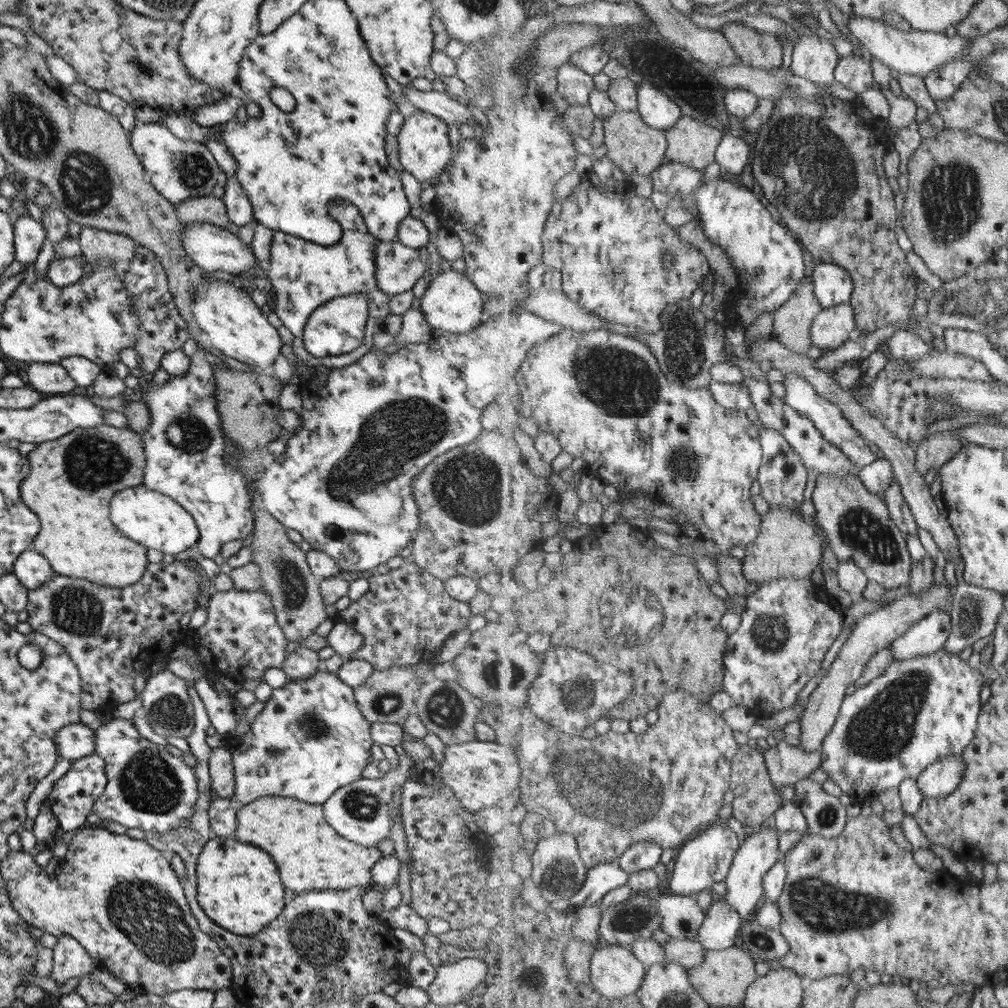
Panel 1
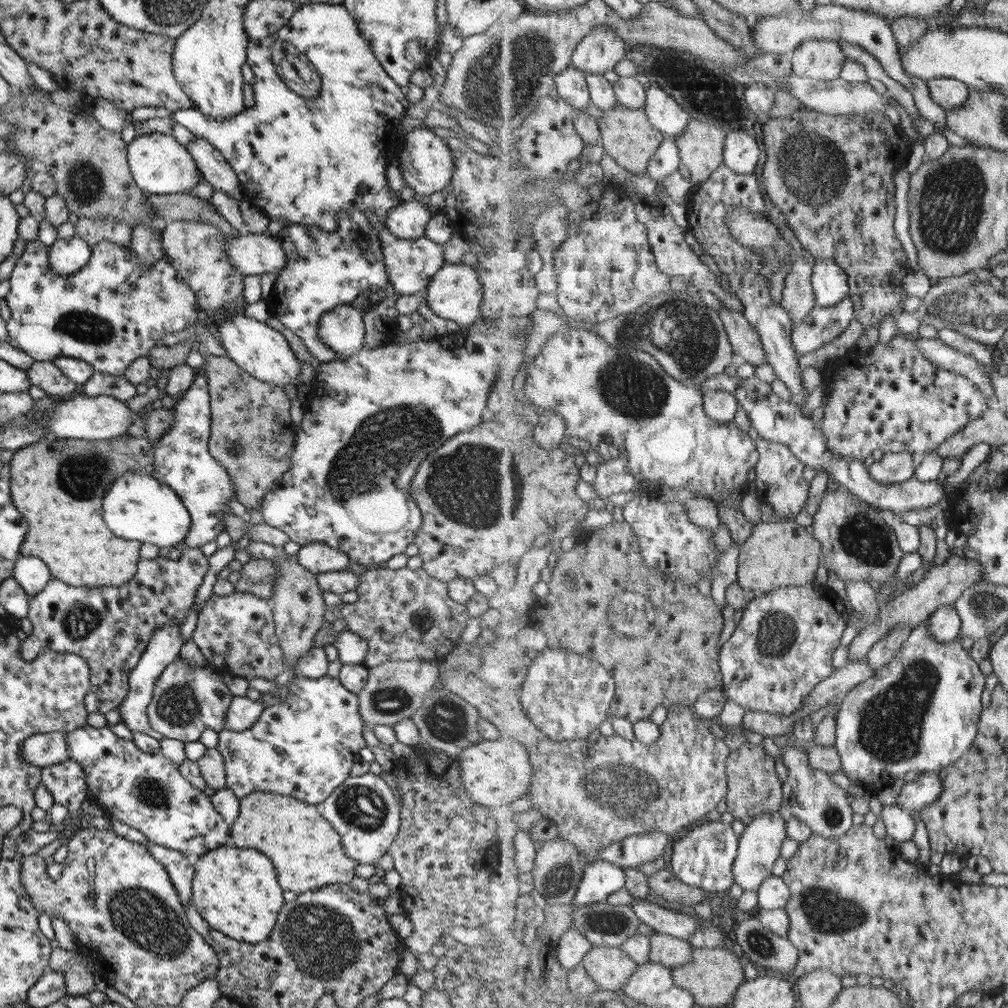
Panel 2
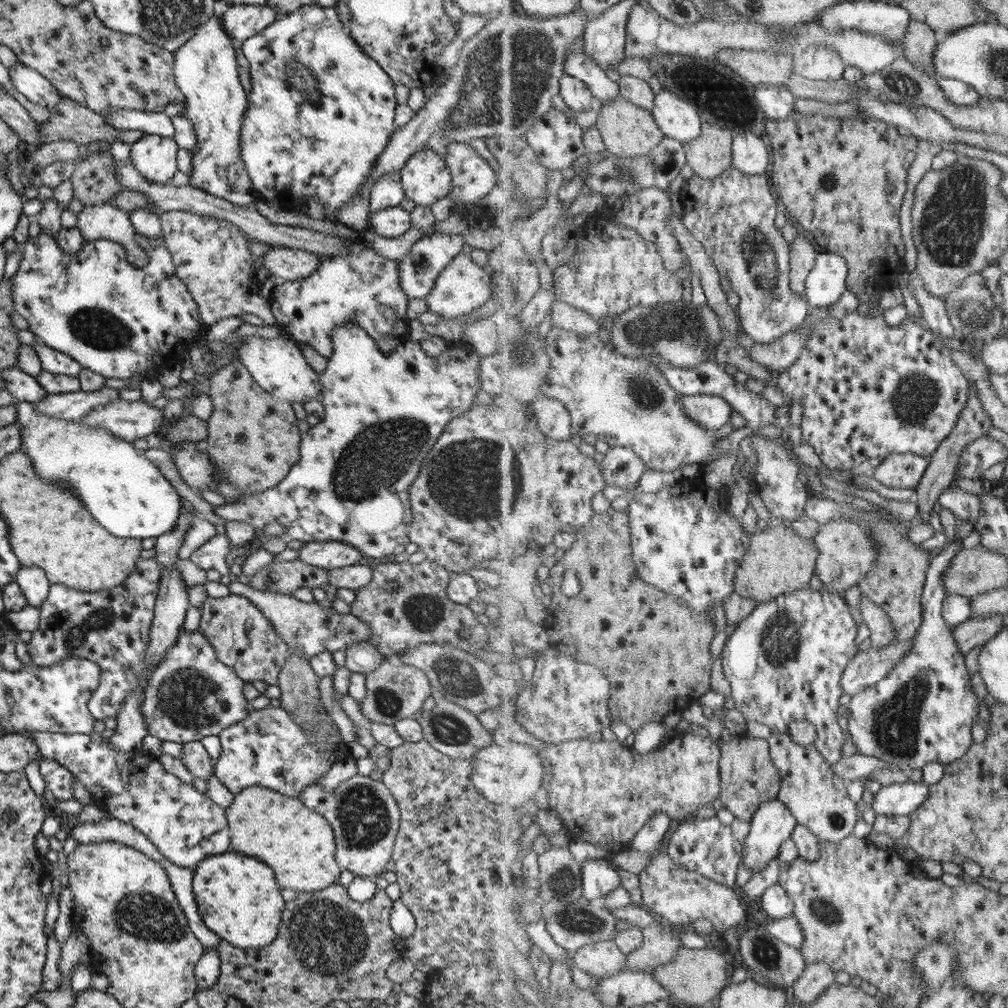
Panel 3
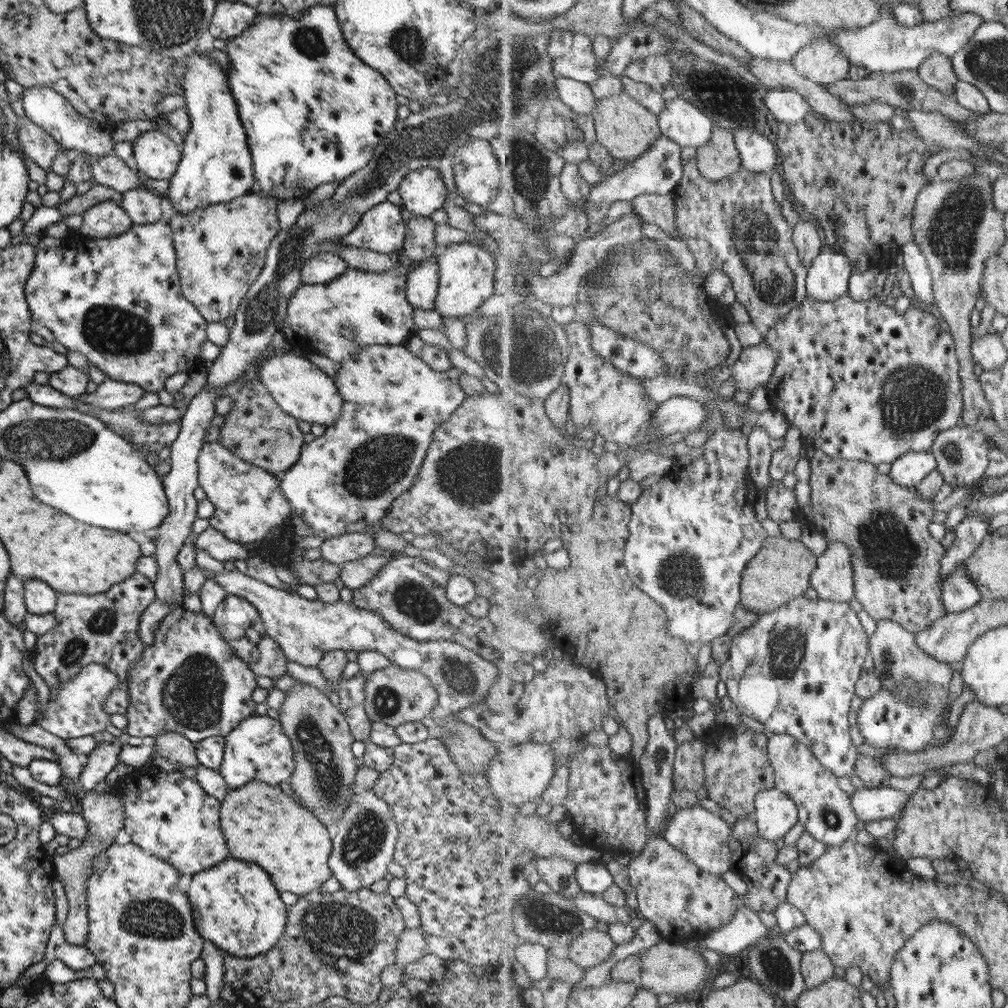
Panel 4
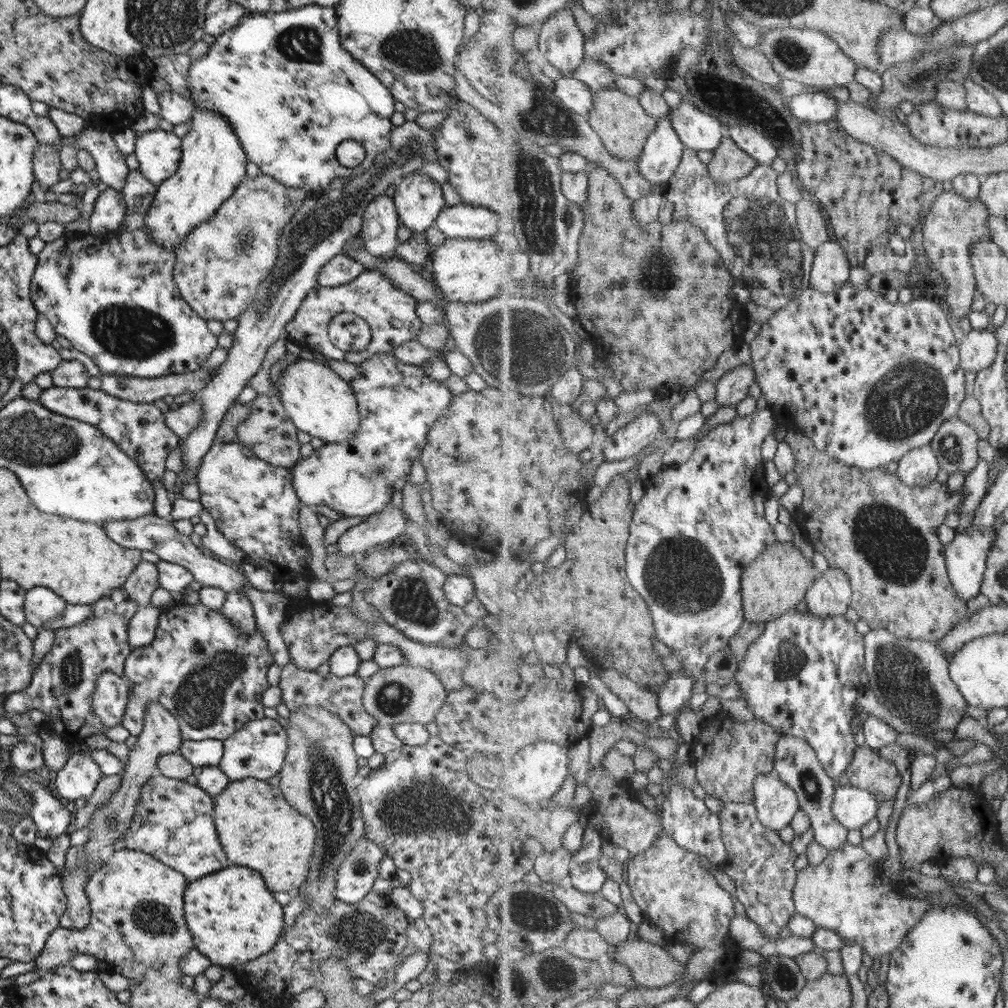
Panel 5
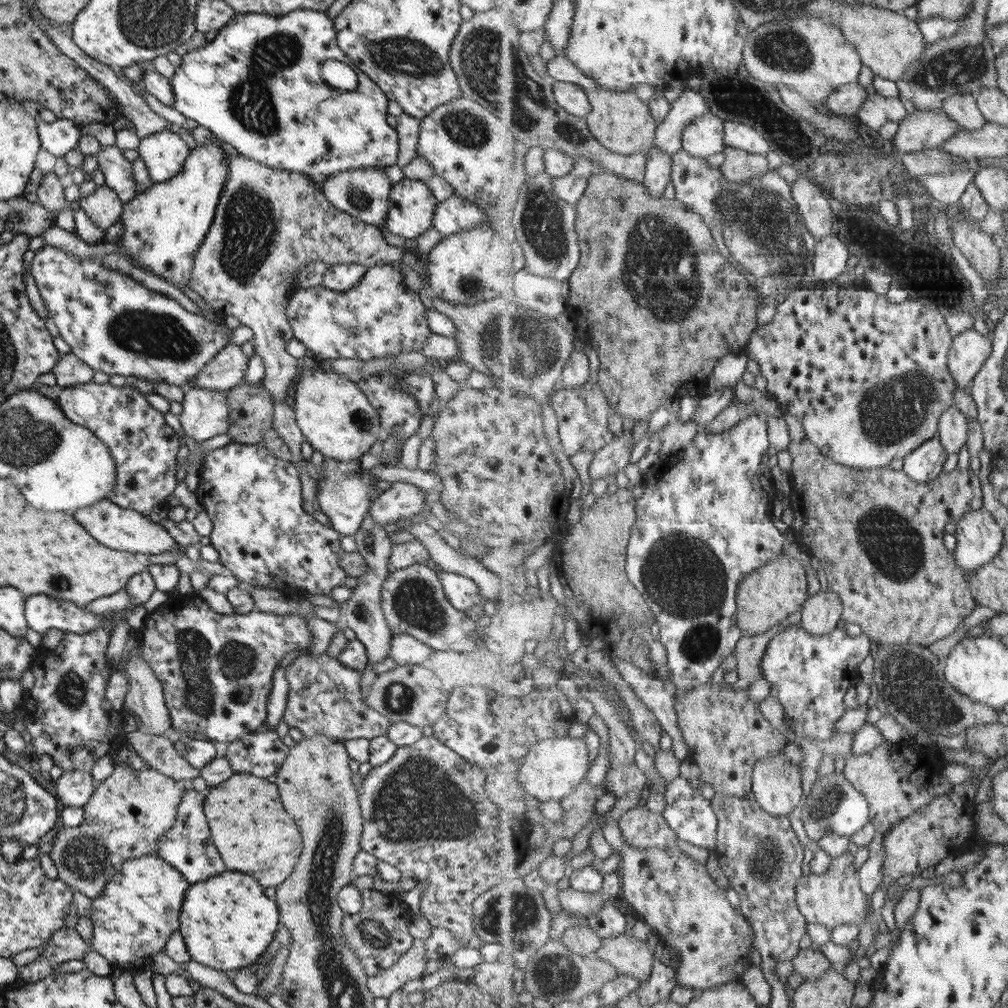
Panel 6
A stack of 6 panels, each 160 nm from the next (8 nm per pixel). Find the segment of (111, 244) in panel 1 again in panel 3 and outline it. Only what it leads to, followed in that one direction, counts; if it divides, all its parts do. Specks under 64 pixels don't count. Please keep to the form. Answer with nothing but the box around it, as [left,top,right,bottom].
[74,205,148,268]

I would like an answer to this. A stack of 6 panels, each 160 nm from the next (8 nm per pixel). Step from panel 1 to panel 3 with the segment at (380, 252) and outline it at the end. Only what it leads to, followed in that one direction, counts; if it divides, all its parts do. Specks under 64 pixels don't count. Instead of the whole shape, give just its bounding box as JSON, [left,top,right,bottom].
[367,171,467,299]

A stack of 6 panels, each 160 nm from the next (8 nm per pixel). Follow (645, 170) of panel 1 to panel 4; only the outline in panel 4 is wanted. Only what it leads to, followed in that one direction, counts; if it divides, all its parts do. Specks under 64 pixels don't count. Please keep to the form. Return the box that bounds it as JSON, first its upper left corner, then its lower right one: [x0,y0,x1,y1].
[591,92,662,161]

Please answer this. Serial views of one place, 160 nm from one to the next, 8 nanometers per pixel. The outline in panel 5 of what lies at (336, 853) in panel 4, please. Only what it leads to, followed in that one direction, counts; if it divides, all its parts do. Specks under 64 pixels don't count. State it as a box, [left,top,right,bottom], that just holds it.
[335,832,386,904]

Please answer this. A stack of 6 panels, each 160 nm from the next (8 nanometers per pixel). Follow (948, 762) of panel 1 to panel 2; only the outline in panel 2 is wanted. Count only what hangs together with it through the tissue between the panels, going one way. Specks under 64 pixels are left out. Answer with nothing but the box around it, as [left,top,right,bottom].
[898,772,943,812]

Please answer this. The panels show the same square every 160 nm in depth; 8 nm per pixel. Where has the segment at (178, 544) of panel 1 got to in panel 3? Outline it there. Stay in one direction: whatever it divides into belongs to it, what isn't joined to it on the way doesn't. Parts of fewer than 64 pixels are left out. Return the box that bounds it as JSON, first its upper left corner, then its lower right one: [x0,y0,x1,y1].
[14,401,180,538]

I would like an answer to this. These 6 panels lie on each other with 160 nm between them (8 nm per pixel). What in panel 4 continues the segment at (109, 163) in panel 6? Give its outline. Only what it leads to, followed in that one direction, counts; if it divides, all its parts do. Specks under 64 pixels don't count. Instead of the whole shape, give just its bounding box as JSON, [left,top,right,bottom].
[22,86,114,156]

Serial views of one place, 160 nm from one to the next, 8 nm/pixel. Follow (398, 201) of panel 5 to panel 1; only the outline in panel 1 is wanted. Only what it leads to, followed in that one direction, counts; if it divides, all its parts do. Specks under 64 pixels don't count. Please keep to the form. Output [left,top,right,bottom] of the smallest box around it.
[396,109,451,183]

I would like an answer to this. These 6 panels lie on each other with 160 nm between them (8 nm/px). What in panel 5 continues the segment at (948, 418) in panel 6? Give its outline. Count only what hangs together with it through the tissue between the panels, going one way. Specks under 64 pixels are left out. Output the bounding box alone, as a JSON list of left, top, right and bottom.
[931,416,981,478]

